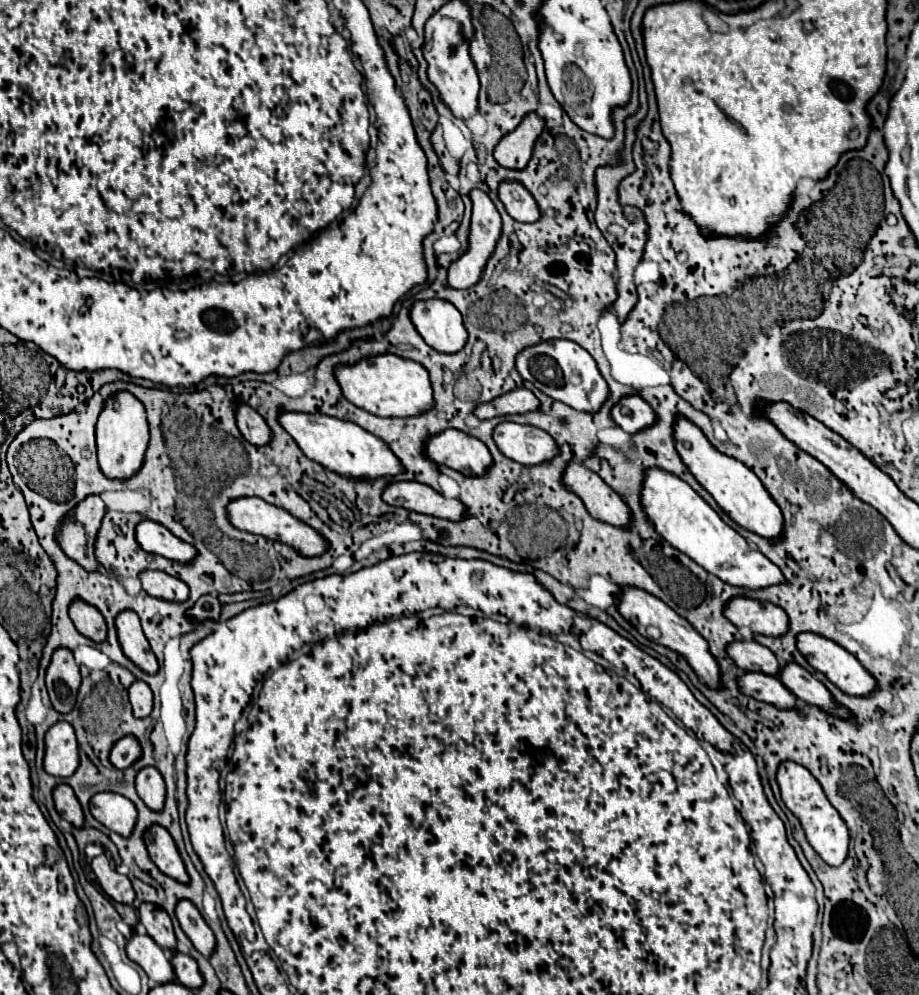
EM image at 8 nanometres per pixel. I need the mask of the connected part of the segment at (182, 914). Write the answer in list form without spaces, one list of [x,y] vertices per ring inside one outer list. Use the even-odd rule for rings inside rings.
[[[178,900],[176,918],[178,918],[184,934],[192,940],[194,948],[204,956],[210,956],[214,950],[216,938],[214,938],[210,926],[204,922],[198,908],[190,900]]]

